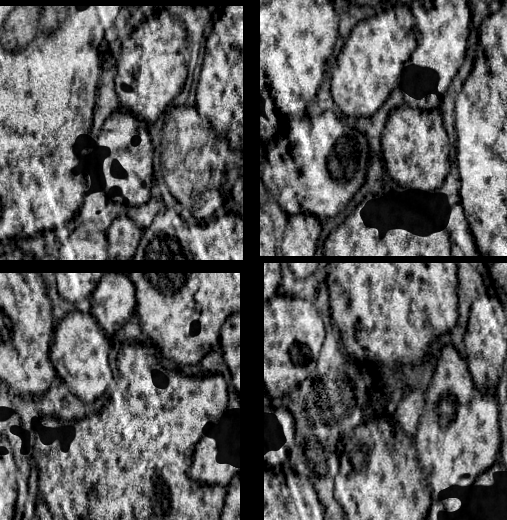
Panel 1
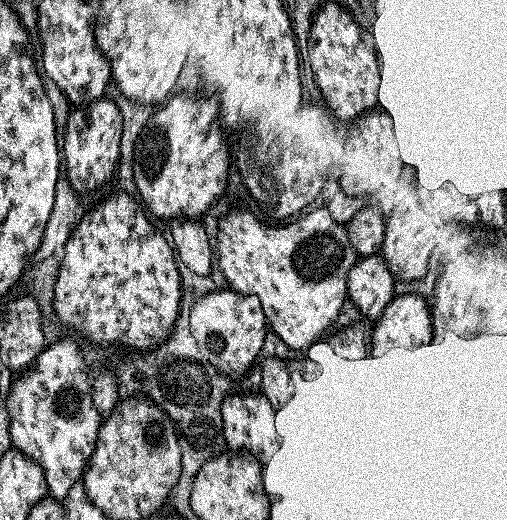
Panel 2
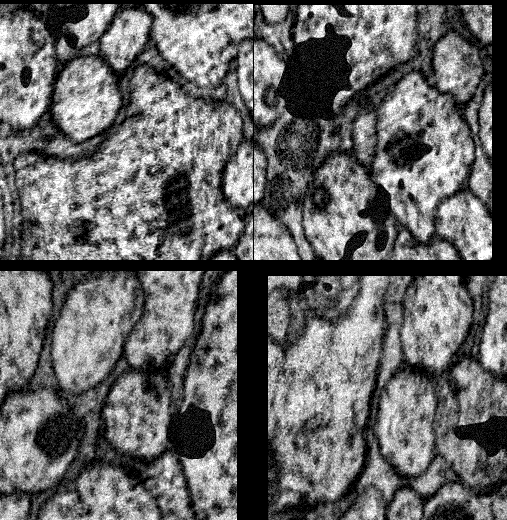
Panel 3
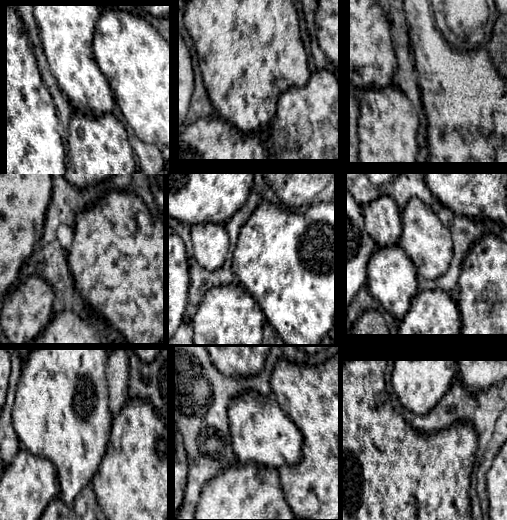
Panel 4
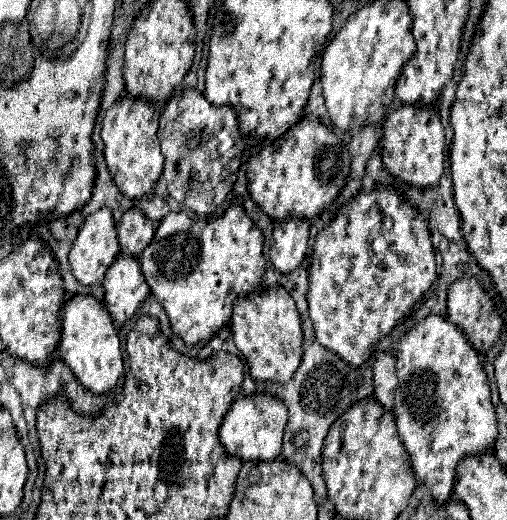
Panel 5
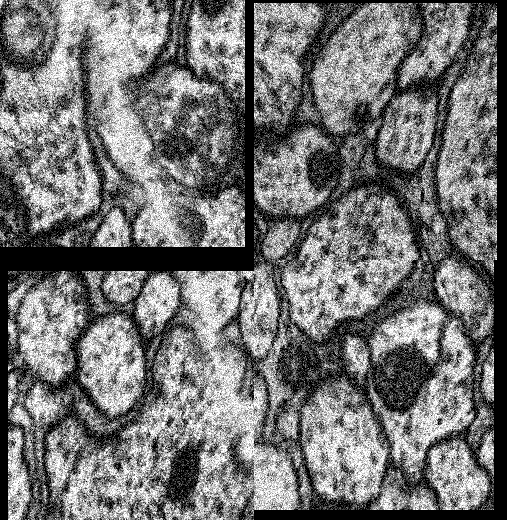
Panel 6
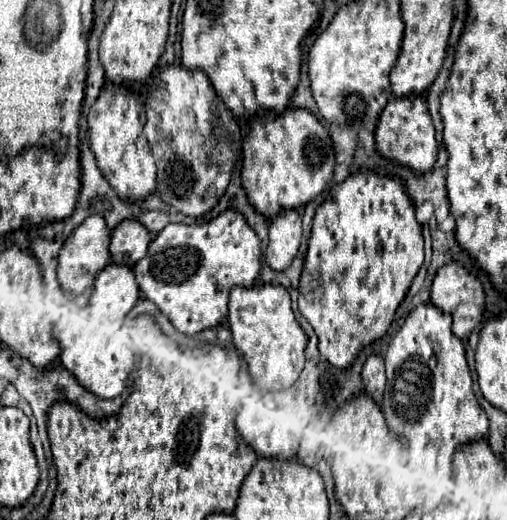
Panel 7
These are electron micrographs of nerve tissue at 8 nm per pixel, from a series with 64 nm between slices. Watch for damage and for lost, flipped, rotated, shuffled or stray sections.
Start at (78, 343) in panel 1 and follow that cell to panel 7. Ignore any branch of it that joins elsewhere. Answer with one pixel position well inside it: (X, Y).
(94, 346)

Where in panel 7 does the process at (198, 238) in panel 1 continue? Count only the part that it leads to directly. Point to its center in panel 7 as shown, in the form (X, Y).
(194, 264)

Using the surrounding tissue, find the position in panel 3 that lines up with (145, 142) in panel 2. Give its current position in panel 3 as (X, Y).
(69, 424)

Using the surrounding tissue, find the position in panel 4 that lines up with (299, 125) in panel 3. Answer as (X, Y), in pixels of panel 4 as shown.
(187, 365)

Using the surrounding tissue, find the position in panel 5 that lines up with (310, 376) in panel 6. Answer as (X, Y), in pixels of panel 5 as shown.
(339, 399)

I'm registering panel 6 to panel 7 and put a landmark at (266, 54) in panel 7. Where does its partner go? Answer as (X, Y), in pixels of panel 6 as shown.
(267, 70)

